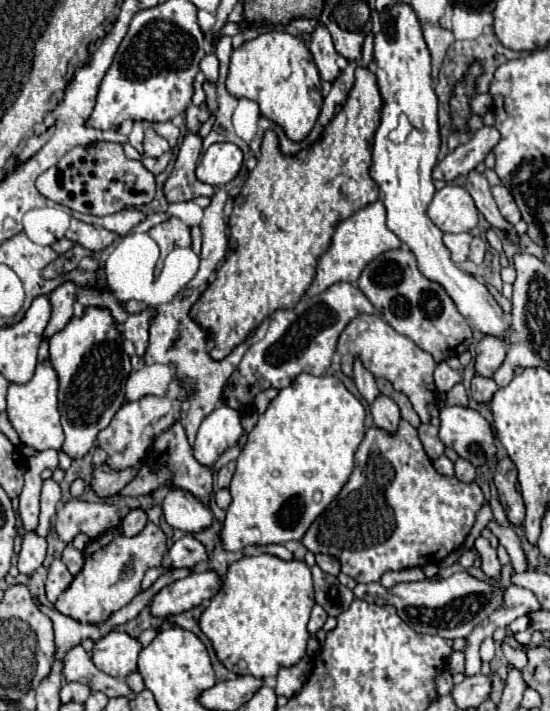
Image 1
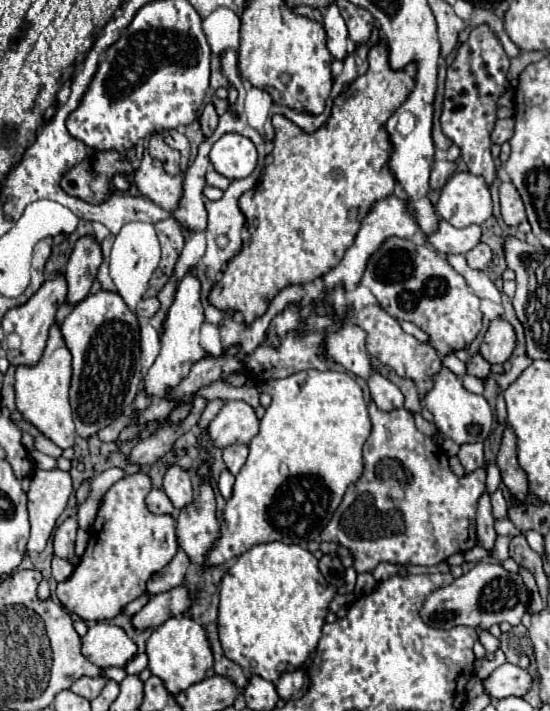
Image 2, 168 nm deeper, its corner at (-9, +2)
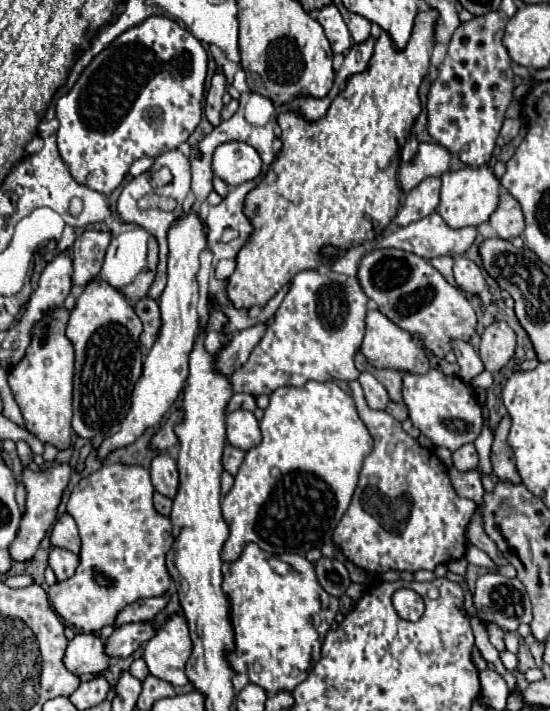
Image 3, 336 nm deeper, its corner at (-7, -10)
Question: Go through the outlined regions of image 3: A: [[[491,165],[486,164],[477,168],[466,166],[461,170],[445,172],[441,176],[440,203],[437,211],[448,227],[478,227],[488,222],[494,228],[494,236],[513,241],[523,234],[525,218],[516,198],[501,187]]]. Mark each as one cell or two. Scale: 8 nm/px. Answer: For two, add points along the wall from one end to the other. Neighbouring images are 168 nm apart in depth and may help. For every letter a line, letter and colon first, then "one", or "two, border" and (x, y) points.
A: two, border (502, 188), (498, 194), (497, 205), (487, 221)

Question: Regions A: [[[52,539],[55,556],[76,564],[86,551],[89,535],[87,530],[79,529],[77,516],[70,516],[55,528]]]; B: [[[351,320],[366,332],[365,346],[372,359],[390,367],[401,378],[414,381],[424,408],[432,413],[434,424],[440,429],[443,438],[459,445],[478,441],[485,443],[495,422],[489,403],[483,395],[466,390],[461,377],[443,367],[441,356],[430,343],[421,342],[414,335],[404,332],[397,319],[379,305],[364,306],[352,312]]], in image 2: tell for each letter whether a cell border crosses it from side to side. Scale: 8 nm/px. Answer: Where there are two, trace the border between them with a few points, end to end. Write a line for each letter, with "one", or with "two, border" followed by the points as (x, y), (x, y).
A: two, border (79, 529), (74, 538), (73, 549), (74, 555), (78, 559)
B: two, border (442, 366), (434, 375), (430, 389), (422, 398)

